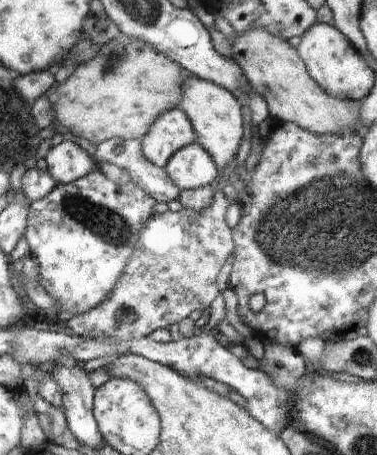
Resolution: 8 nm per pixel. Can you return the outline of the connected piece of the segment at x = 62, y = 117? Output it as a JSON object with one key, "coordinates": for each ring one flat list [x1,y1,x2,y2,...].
{"coordinates":[[120,33,101,46,92,60,79,63,75,72,57,86,55,94,50,98,52,114,57,120,56,126,60,125,73,136,84,138,96,146,112,137,142,140,147,135,152,122,163,112,168,112,174,107,178,108,184,82,189,75,191,74,187,70,156,52,150,45]]}

